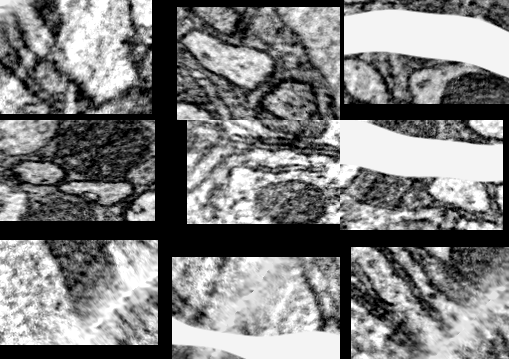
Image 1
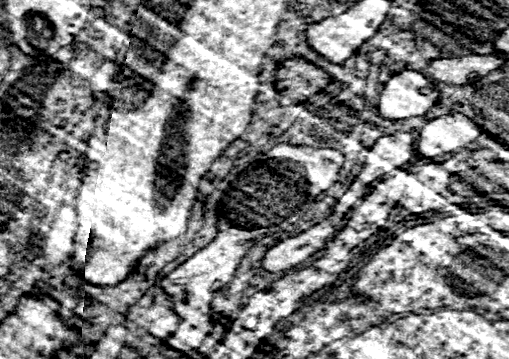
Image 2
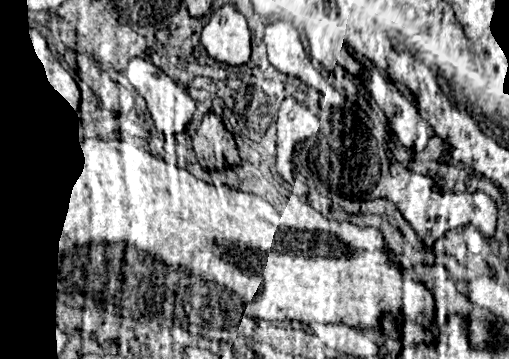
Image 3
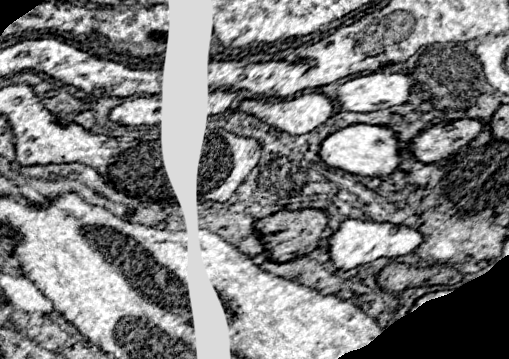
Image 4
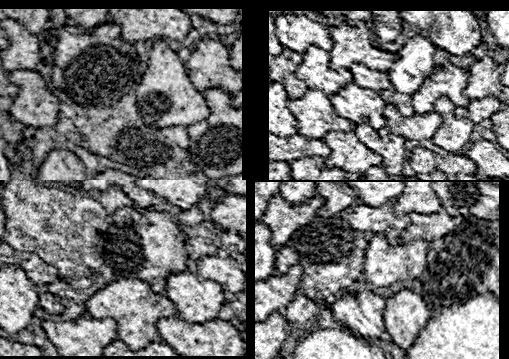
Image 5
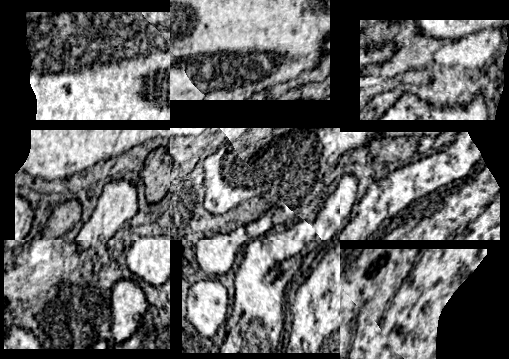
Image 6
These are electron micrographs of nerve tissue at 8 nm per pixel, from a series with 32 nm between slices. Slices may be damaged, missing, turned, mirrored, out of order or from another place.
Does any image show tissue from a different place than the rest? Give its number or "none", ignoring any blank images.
5

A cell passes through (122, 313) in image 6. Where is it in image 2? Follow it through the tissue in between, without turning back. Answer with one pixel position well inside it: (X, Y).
(455, 71)

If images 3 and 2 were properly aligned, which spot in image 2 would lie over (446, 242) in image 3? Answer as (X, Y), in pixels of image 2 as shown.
(160, 300)

